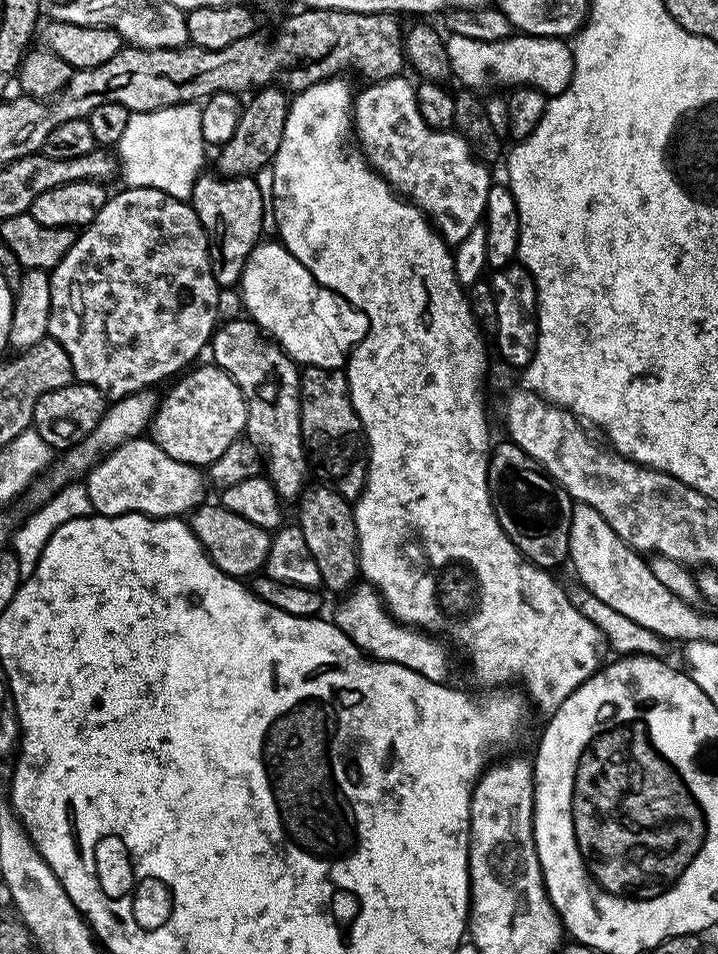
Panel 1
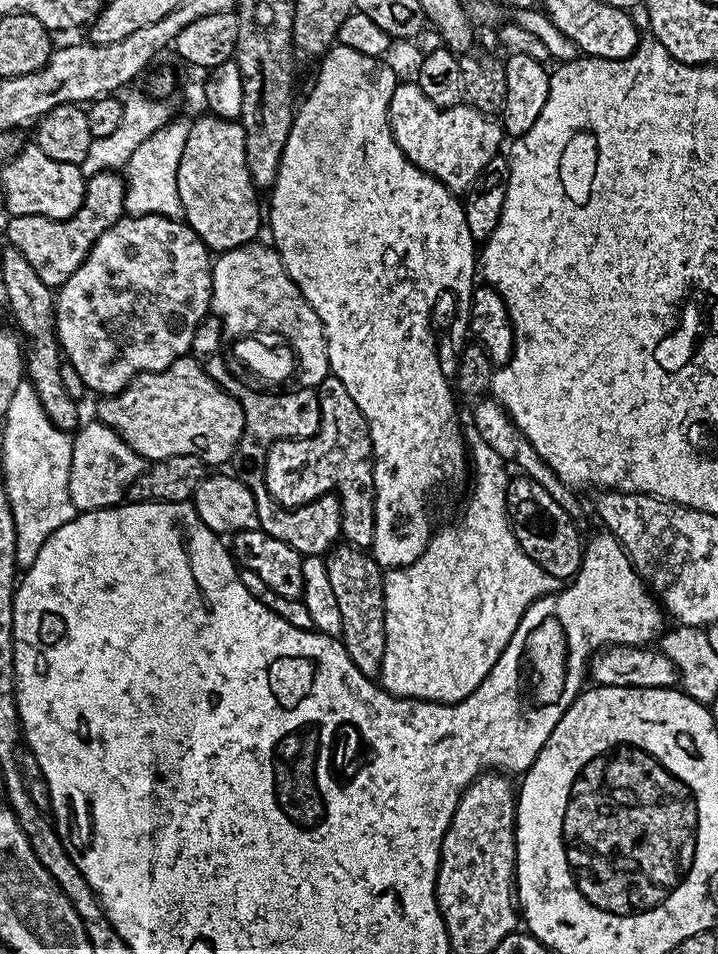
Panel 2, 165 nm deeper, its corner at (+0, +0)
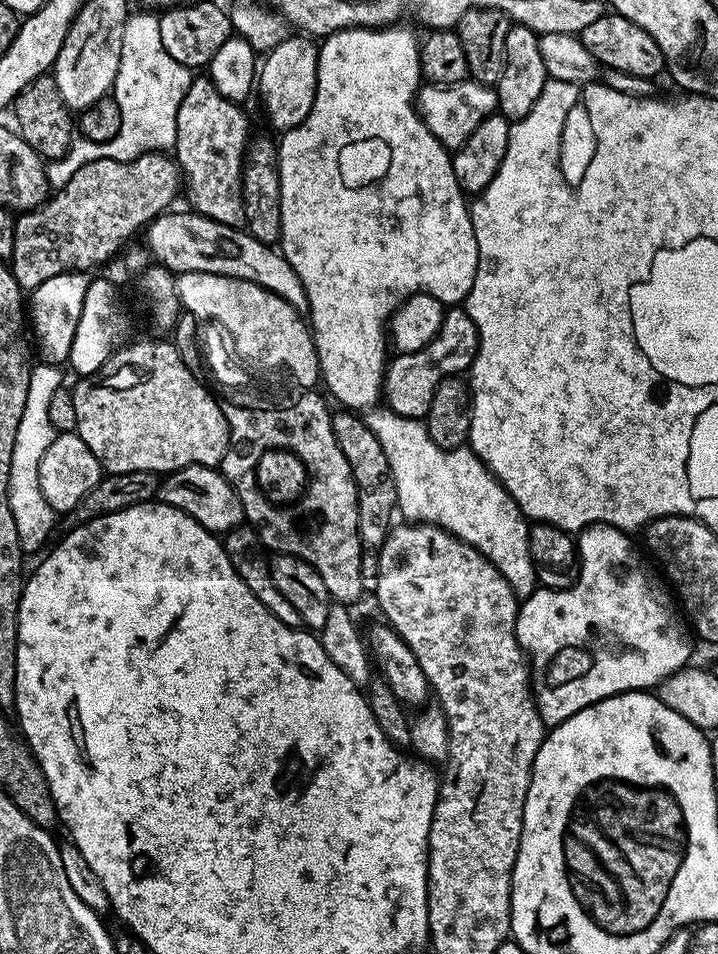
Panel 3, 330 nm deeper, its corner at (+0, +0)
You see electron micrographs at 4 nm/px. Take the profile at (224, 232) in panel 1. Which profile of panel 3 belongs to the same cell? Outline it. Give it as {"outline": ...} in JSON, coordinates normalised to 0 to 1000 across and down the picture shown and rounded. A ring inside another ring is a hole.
{"outline":[[[288,79],[263,87],[248,111],[245,153],[242,167],[251,173],[259,205],[269,219],[280,226],[322,239],[334,239],[340,233],[337,191],[340,161],[348,150],[345,122],[327,105],[316,105],[301,93]]]}

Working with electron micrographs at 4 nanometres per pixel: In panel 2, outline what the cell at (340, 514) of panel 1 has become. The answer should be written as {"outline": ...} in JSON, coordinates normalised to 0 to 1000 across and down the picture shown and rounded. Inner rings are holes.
{"outline":[[[474,568],[454,583],[454,602],[460,602],[460,615],[476,644],[476,660],[472,670],[479,673],[487,694],[504,702],[504,706],[528,710],[532,686],[538,686],[538,656],[535,655],[535,600],[524,586],[508,575]]]}

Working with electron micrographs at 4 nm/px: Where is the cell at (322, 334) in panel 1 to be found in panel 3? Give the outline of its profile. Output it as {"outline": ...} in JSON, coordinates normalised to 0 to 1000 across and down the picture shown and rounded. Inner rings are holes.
{"outline":[[[253,285],[245,289],[245,311],[251,314],[252,324],[269,327],[274,335],[318,340],[340,373],[351,373],[351,377],[362,377],[362,382],[401,382],[401,386],[418,394],[418,403],[426,404],[430,409],[442,406],[447,397],[446,381],[430,341],[415,324],[387,312],[387,308],[331,291]]]}

